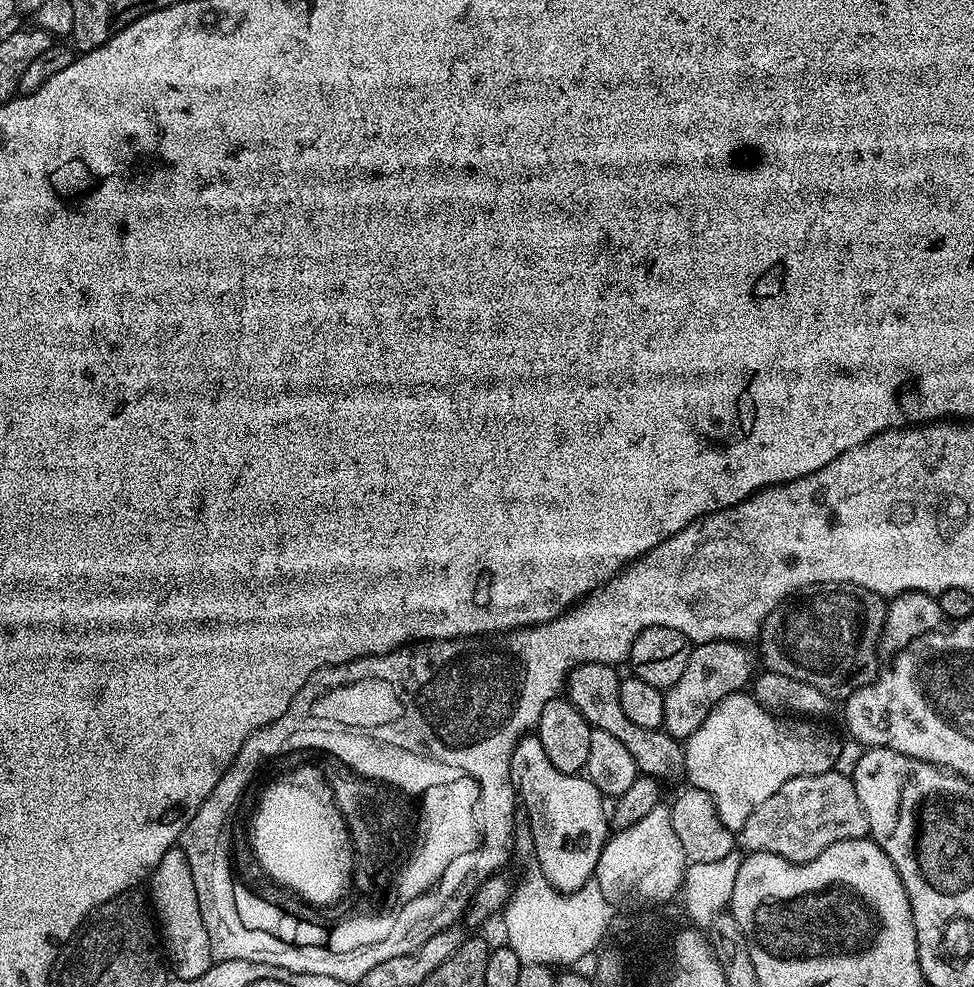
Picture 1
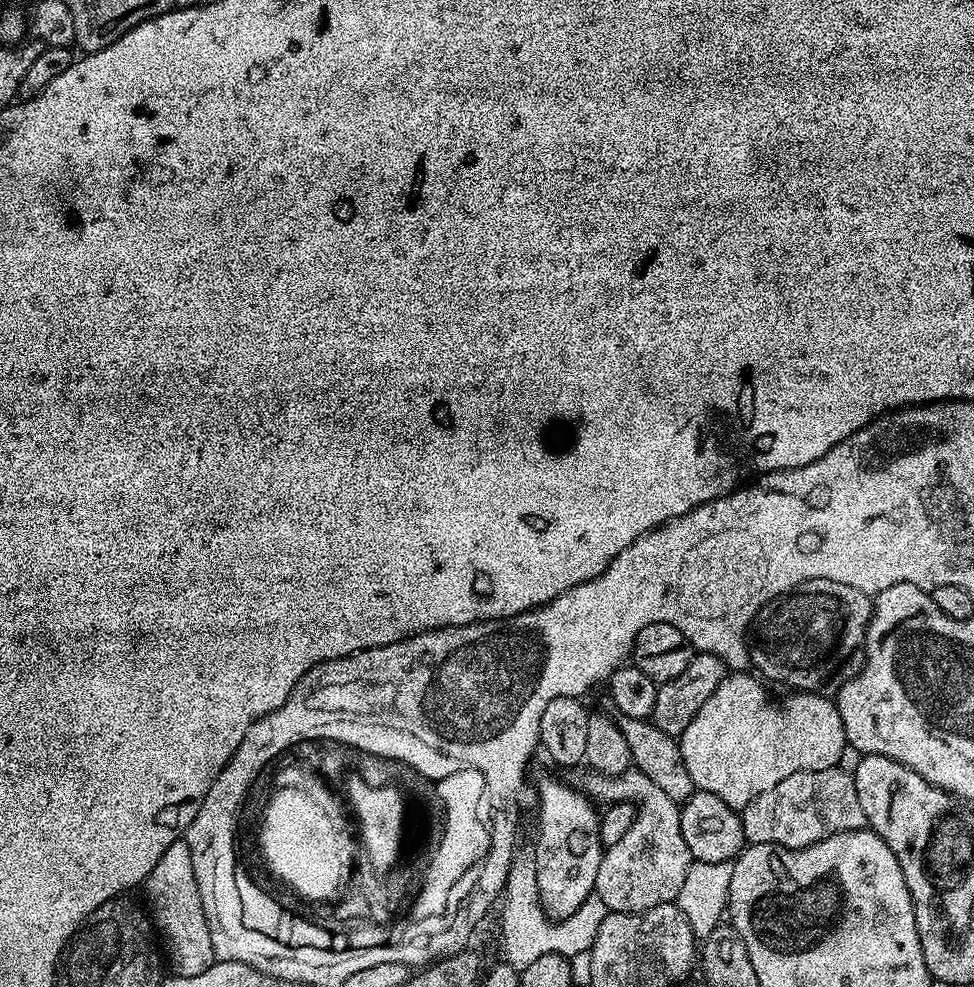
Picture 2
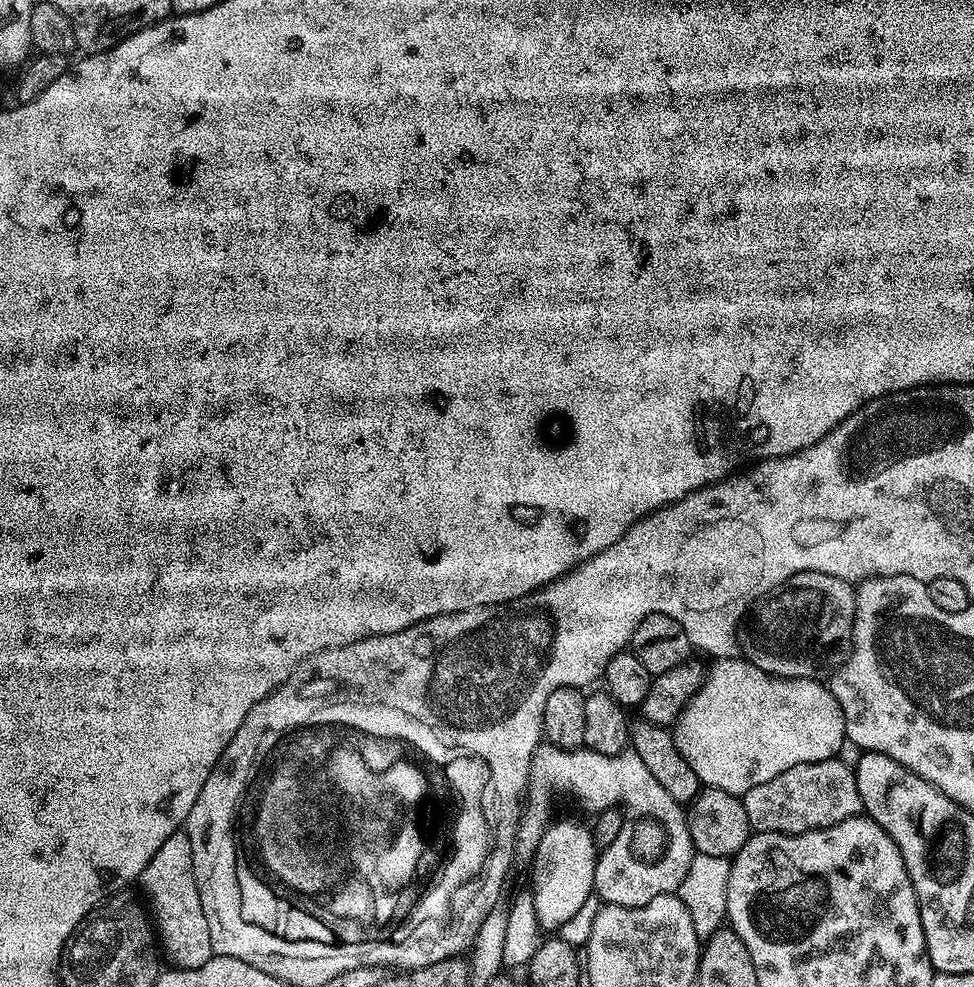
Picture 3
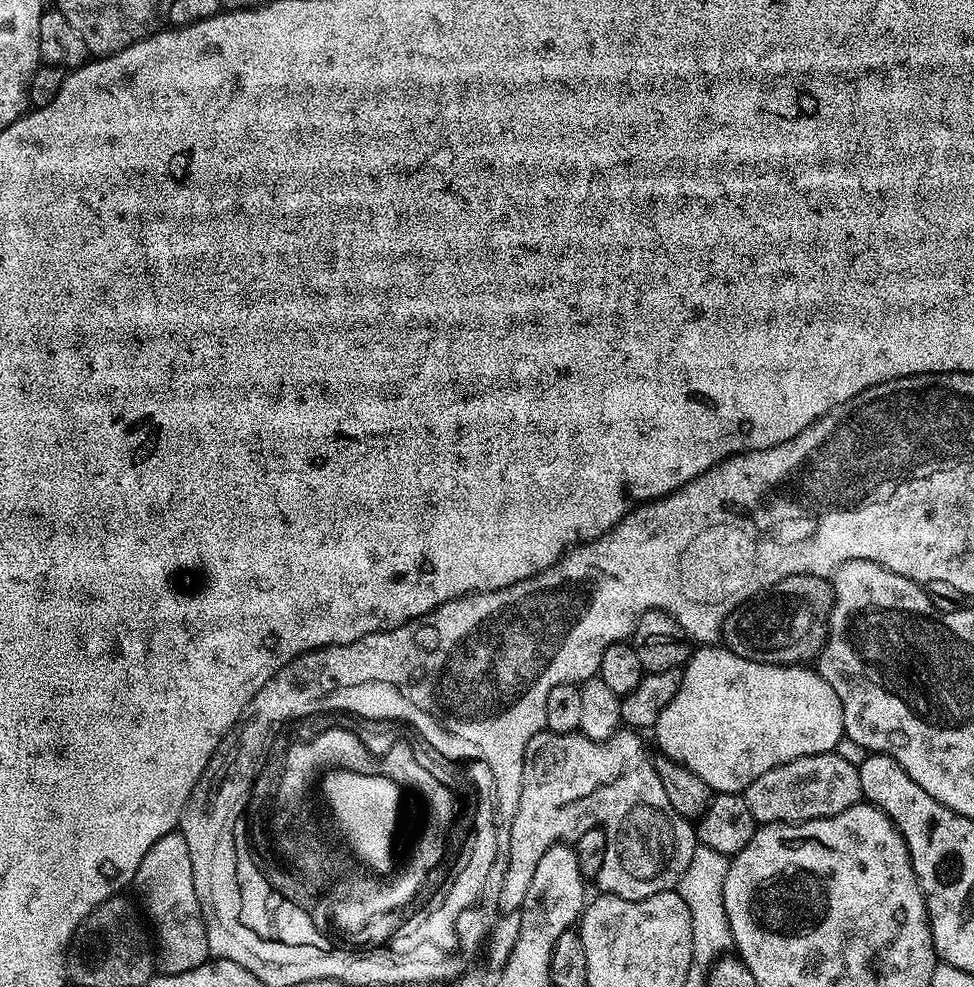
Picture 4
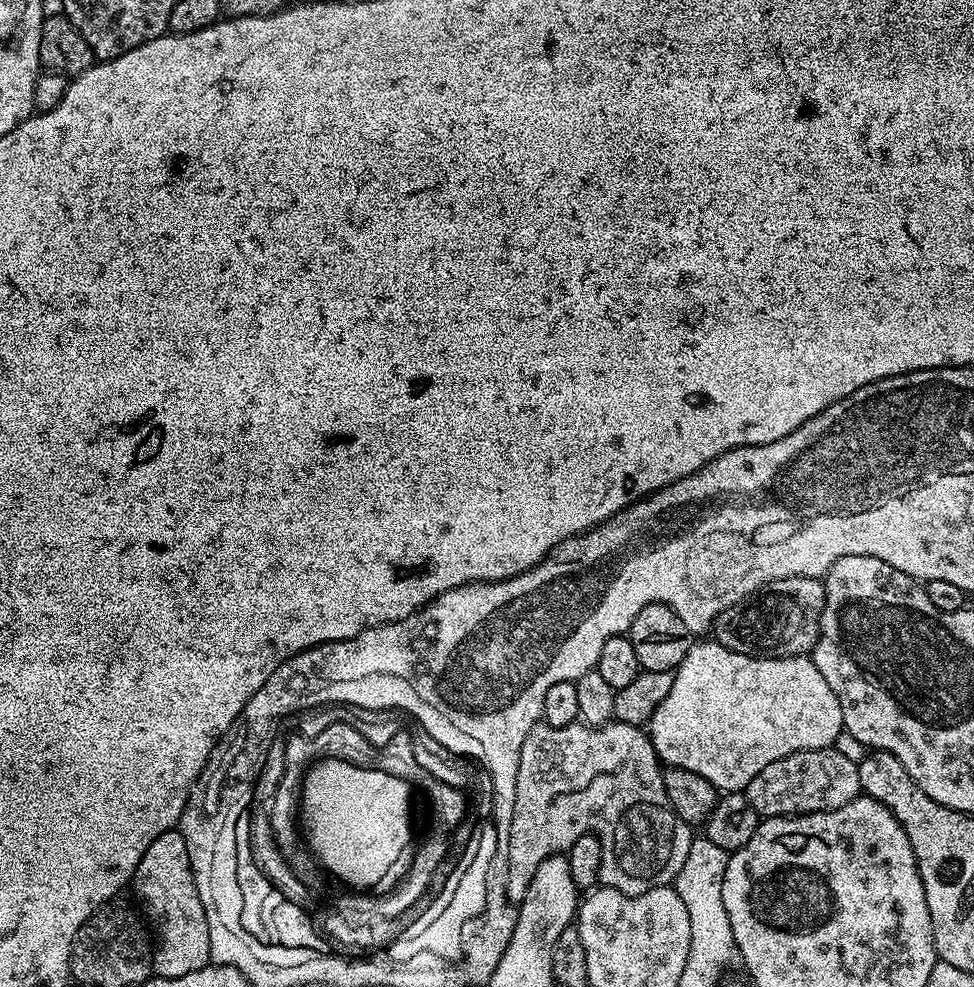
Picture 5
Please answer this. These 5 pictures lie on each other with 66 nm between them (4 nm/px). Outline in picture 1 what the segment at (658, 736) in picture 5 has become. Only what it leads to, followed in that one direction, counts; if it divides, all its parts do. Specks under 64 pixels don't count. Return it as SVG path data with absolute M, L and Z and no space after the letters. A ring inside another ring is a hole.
M747 691L735 692L722 698L722 702L718 702L718 706L706 714L706 722L702 722L702 726L698 726L698 730L694 730L694 734L683 741L687 783L698 790L706 790L706 794L715 798L718 818L722 818L733 834L739 834L742 826L746 826L746 818L750 818L750 814L754 814L754 810L762 806L762 802L766 802L774 790L786 786L790 778L831 772L838 762L841 737L827 732L820 724L812 724L816 722L784 725L776 720L779 719L761 706L755 696Z

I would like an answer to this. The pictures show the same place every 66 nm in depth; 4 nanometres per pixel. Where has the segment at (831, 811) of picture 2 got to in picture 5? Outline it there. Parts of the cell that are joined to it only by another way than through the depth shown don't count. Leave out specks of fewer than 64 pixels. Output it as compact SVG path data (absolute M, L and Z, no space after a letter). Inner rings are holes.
M836 747L802 750L770 762L766 770L758 770L748 783L746 795L750 806L761 816L805 816L811 812L838 810L846 802L861 795L860 766L850 762Z

